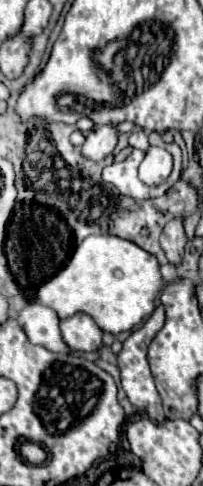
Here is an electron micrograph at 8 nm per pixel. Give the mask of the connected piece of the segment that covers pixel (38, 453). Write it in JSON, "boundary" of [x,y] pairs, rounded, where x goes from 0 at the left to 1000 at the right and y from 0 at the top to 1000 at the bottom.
{"boundary":[[[118,909],[118,914],[99,918],[99,934],[108,934],[108,942],[118,942],[128,951],[148,951],[148,955],[207,955],[207,951],[227,947],[217,922],[197,922],[197,918],[167,914],[167,909]]]}

